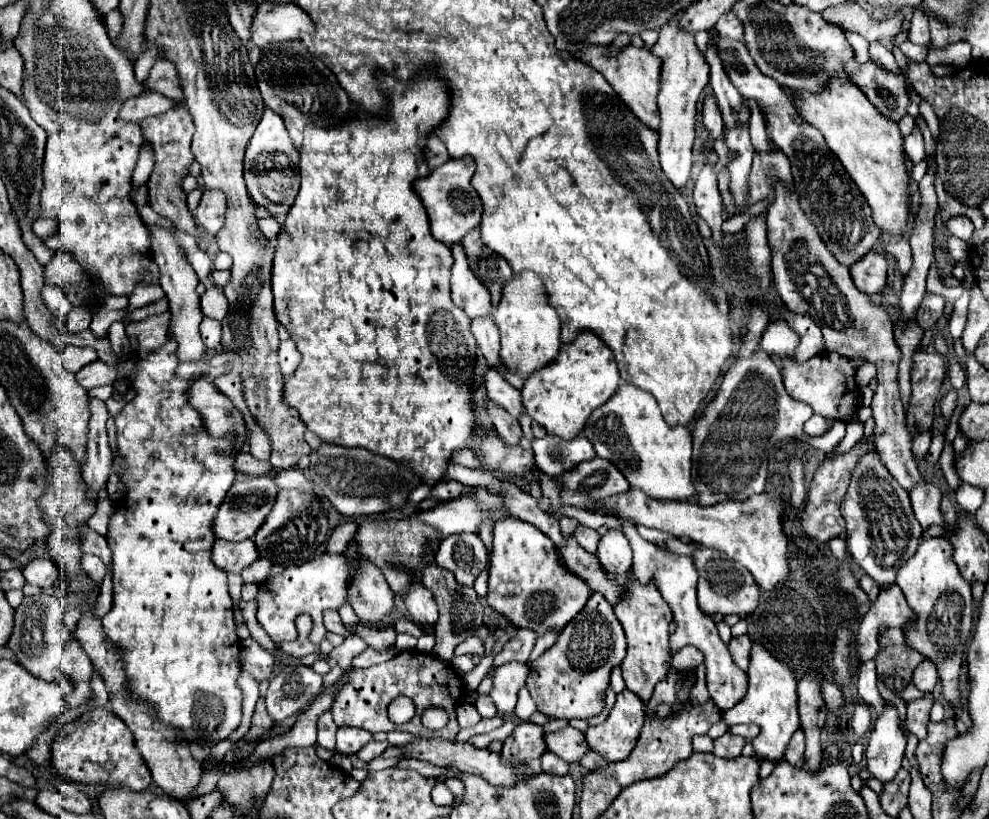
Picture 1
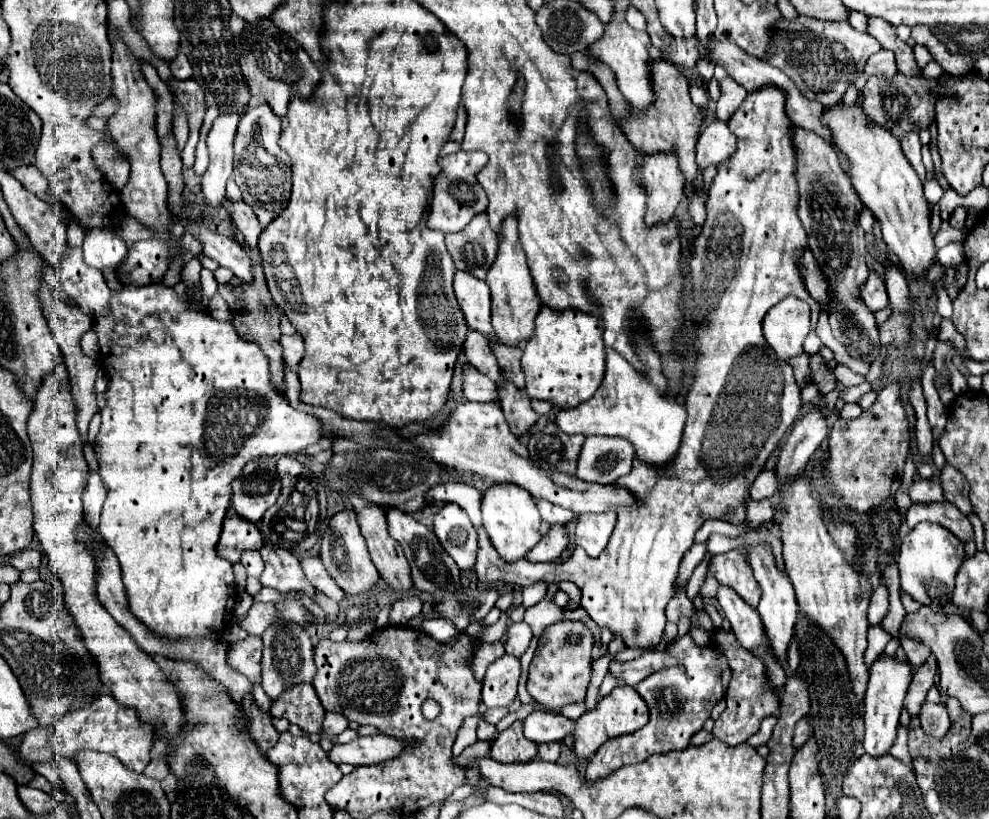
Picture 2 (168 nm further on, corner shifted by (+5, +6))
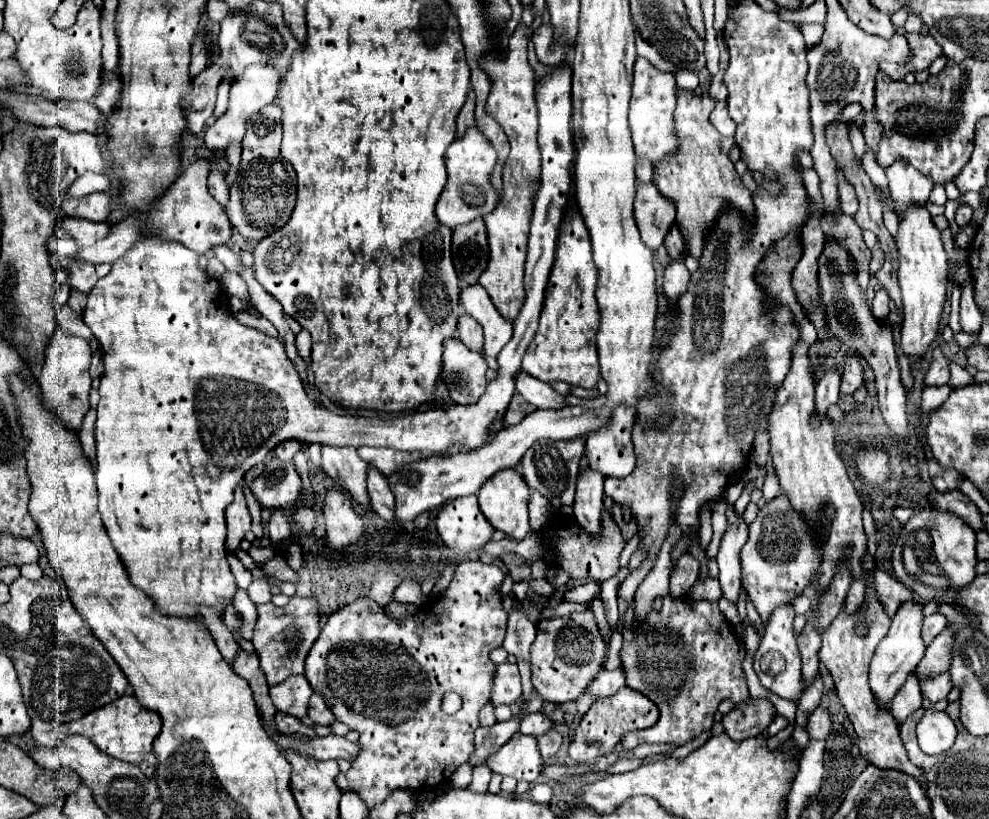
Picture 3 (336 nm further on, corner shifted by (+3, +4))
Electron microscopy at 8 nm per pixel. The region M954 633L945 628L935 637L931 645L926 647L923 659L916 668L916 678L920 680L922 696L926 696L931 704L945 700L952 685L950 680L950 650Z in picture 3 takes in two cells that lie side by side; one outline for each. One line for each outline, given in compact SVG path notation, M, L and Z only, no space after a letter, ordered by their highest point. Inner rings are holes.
M948 628L943 629L935 637L931 645L926 647L923 659L915 670L917 679L925 681L928 680L928 677L934 677L949 670L951 642L953 639L954 633Z
M950 671L920 681L920 687L922 696L926 696L931 704L937 704L937 702L945 700L952 689Z

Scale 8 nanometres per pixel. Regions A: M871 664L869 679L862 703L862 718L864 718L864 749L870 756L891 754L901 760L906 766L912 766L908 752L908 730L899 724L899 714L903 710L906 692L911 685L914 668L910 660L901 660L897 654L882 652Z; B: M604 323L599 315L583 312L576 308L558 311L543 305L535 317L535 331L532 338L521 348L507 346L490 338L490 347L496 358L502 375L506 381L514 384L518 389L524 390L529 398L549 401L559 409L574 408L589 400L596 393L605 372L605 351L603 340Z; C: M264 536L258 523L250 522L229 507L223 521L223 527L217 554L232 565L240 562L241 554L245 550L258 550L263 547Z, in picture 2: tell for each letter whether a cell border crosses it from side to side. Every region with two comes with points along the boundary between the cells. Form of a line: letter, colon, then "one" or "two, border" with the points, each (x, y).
A: two, border (899, 724), (896, 727), (895, 739), (888, 750), (889, 753)
B: two, border (521, 348), (519, 364), (524, 373), (524, 389)
C: one

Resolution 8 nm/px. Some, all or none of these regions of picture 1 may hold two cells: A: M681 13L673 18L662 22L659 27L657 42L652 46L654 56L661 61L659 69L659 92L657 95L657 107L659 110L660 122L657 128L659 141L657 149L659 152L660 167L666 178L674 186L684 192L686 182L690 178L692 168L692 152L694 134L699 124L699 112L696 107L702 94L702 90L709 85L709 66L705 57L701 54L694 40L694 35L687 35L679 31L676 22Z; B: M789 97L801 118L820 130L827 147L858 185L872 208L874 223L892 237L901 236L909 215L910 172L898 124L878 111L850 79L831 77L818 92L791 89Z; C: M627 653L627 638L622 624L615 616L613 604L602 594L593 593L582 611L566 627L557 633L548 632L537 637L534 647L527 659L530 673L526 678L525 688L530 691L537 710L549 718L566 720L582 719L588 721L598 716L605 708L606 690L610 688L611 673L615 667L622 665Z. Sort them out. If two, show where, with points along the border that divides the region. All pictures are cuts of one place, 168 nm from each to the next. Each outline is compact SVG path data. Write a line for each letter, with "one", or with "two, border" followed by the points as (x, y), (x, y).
A: one
B: one
C: two, border (559, 633), (555, 642), (529, 664)

